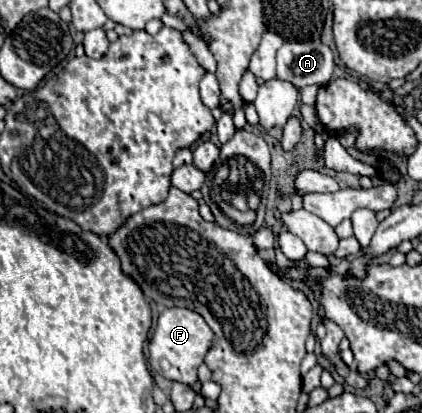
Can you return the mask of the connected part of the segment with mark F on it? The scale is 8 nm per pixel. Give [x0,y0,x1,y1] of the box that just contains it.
[149,308,213,386]

